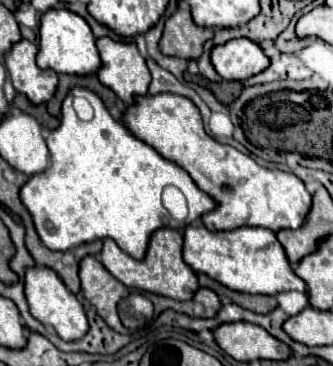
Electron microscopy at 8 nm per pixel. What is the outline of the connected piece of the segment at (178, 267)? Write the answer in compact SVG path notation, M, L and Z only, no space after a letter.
M174 228L156 230L150 238L146 256L142 260L126 256L126 252L122 252L112 238L104 240L104 246L102 246L102 252L100 252L98 258L104 264L104 268L116 280L126 284L128 288L168 296L168 298L174 298L174 300L190 300L192 294L198 290L198 280L196 280L194 270L182 260L182 232L174 230Z

